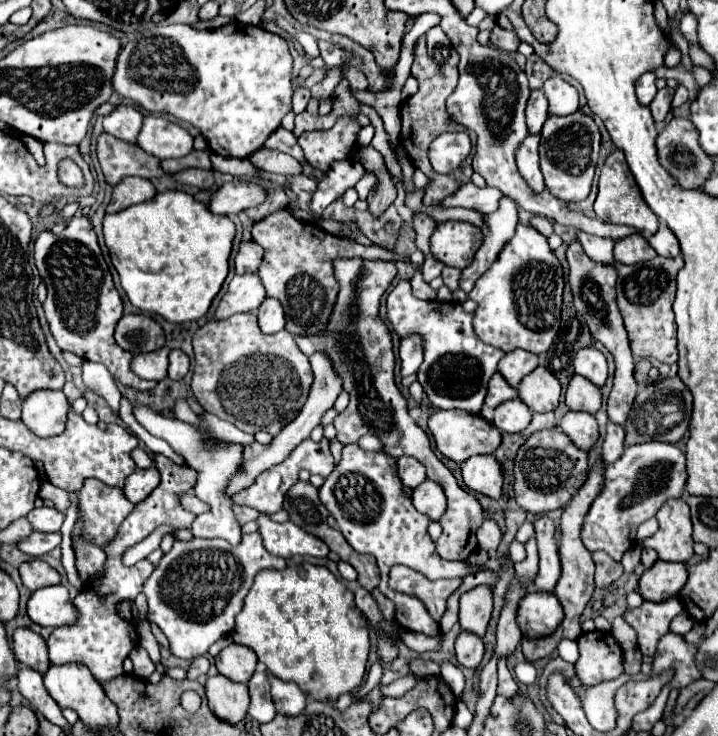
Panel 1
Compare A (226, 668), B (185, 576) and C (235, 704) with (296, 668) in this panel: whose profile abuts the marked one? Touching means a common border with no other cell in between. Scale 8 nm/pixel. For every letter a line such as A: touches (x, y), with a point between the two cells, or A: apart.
A: touches (250, 648)
B: touches (250, 589)
C: apart

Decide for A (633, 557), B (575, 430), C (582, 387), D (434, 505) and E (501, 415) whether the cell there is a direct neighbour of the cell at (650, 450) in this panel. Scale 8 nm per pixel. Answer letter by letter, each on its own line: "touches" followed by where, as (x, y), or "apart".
A: touches (626, 551)
B: apart
C: apart
D: apart
E: apart

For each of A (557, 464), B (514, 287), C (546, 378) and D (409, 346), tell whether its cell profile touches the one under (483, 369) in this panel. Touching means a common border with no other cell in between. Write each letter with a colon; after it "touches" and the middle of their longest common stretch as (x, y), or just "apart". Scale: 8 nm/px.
A: apart
B: touches (481, 339)
C: apart
D: touches (422, 348)

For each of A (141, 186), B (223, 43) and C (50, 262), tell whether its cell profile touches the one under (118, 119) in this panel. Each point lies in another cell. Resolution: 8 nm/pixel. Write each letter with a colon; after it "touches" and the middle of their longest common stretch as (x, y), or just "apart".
A: apart
B: touches (136, 105)
C: apart

